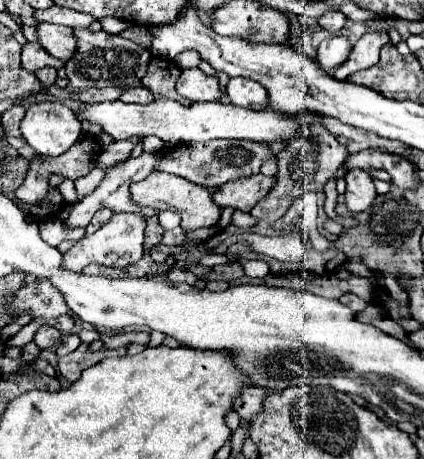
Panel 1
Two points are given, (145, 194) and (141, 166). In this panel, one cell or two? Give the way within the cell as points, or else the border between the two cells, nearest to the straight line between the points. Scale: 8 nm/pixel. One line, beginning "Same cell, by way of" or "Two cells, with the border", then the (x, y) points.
Two cells, with the border (155, 170), (143, 181), (132, 183), (129, 186), (132, 199), (140, 207), (149, 207), (159, 212), (174, 211), (179, 213), (182, 217), (180, 226)

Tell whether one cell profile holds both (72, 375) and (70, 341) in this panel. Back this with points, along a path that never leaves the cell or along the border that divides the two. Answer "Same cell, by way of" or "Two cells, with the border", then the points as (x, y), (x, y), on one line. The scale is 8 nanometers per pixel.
Two cells, with the border (58, 358), (69, 355), (70, 353), (72, 353), (72, 351), (75, 351), (80, 346), (81, 343)

